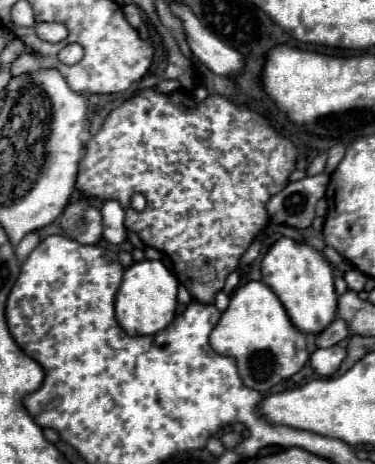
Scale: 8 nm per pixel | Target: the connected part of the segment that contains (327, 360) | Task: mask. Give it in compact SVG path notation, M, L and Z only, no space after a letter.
M339 344L331 346L331 348L319 348L311 354L311 366L317 374L331 376L339 370L345 356L347 356L347 348L339 346Z

